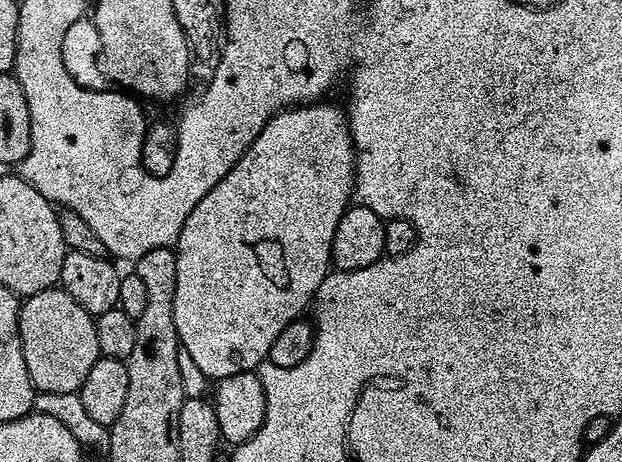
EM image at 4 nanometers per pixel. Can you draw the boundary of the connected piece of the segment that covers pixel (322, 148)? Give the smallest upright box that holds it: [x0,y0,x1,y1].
[173,103,355,379]

